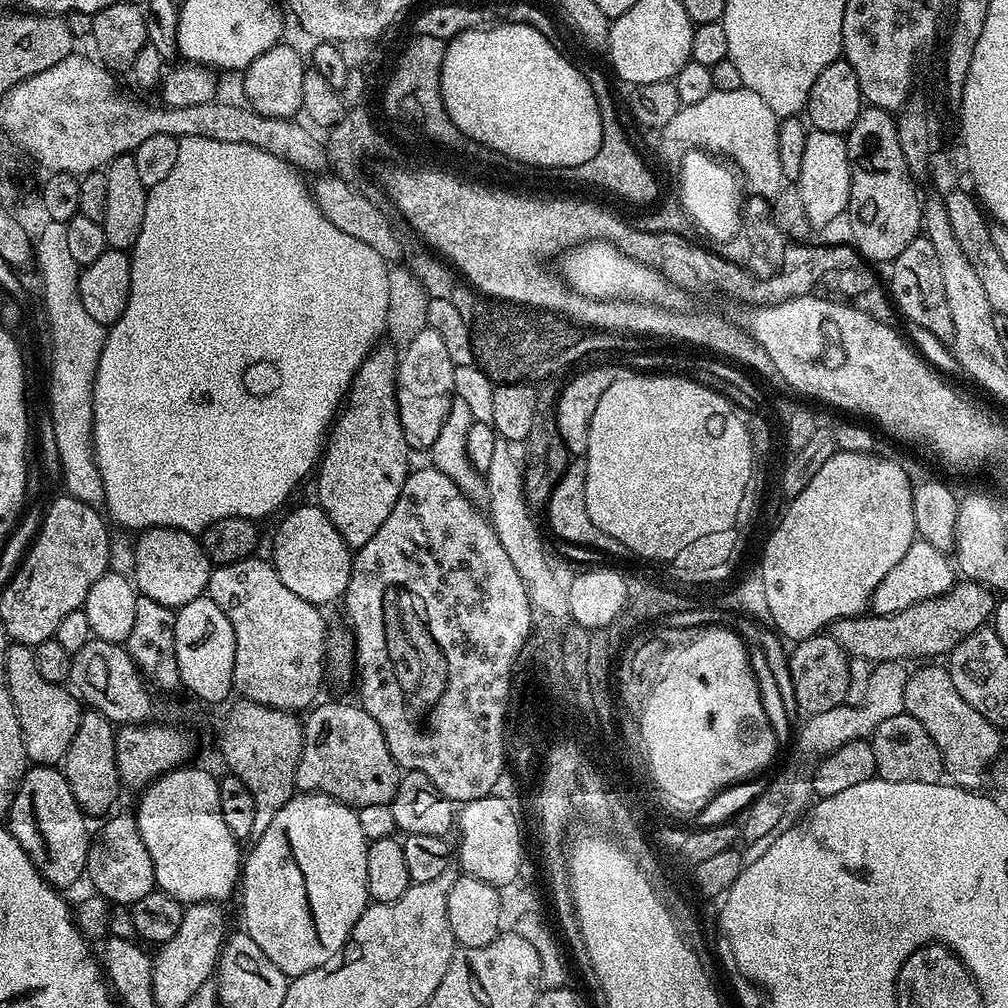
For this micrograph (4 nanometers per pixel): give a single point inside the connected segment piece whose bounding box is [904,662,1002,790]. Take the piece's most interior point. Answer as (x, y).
(969, 744)

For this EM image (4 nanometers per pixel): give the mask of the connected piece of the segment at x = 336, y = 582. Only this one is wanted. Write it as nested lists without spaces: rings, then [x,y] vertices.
[[[319,503],[304,504],[296,508],[276,528],[276,537],[272,540],[270,563],[278,578],[298,598],[317,606],[332,604],[341,599],[350,582],[353,549],[334,530],[334,522],[320,509]]]

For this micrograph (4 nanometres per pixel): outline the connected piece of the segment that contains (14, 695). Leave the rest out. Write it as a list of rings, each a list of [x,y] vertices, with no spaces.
[[[9,643],[4,661],[10,698],[16,707],[29,761],[33,765],[59,765],[70,742],[74,742],[74,734],[78,734],[78,722],[82,715],[81,701],[65,685],[46,682],[46,678],[38,674],[38,666],[29,645]]]

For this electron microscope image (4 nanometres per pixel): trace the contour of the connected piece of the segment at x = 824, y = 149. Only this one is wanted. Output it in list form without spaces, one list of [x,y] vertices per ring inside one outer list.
[[[809,131],[806,150],[802,153],[802,174],[798,189],[805,218],[813,229],[824,228],[847,213],[851,181],[852,167],[848,161],[847,139],[838,132]]]

